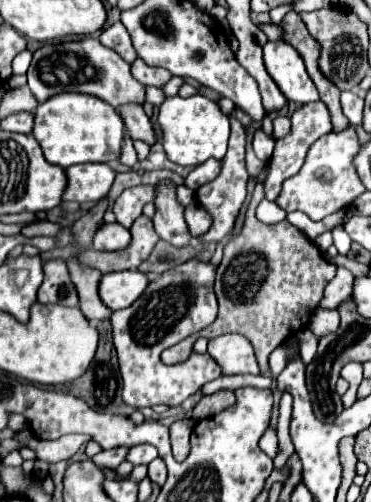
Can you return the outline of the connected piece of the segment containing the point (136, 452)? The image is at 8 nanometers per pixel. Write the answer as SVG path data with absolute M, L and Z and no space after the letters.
M149 444L131 446L127 452L127 462L131 464L149 464L153 458L157 458L157 450Z

